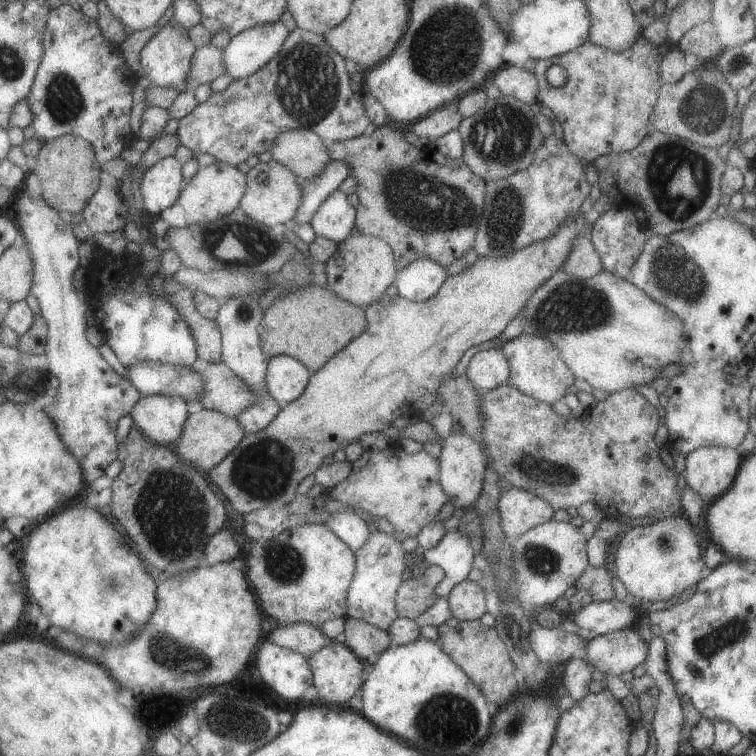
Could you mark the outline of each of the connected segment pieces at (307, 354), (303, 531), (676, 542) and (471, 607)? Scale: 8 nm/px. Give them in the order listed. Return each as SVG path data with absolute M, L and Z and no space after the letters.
M310 284L287 296L280 296L265 311L260 328L262 346L267 357L290 355L303 362L310 372L317 373L369 326L366 307L345 301L337 292Z
M302 524L289 530L277 530L264 545L264 551L257 565L248 570L248 579L263 604L265 617L276 621L278 626L310 623L316 628L335 618L348 618L347 604L350 587L357 572L357 558L353 548L346 544L329 526L322 524Z
M681 512L649 526L624 530L614 554L616 578L628 594L645 601L667 601L686 588L695 587L705 570L703 548L688 518Z
M468 579L459 584L449 597L454 617L461 621L480 620L485 612L483 592L483 586L477 580Z

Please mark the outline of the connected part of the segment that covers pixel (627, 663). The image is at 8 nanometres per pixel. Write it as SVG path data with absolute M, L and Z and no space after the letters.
M630 627L593 637L585 643L582 654L599 672L620 676L642 665L647 652L648 645L640 638L637 627Z

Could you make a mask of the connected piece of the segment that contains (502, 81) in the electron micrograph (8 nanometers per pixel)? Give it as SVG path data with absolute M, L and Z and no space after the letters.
M519 67L499 68L491 76L489 84L494 84L501 95L514 97L523 104L537 102L538 88L534 74Z

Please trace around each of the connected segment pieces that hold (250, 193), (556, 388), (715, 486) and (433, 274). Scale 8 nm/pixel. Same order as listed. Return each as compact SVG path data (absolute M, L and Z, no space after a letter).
M272 159L252 168L248 174L248 188L240 207L251 219L269 228L280 229L298 216L303 203L301 178L295 175L285 164Z
M521 333L506 342L501 348L501 352L505 354L506 360L510 364L508 384L534 400L553 405L564 398L567 389L575 382L575 377L563 364L559 350L542 337L527 336L527 334Z
M705 446L685 456L685 482L709 506L735 479L743 456L735 448Z
M417 260L398 273L396 284L400 296L423 303L439 293L448 276L447 268L438 261Z

